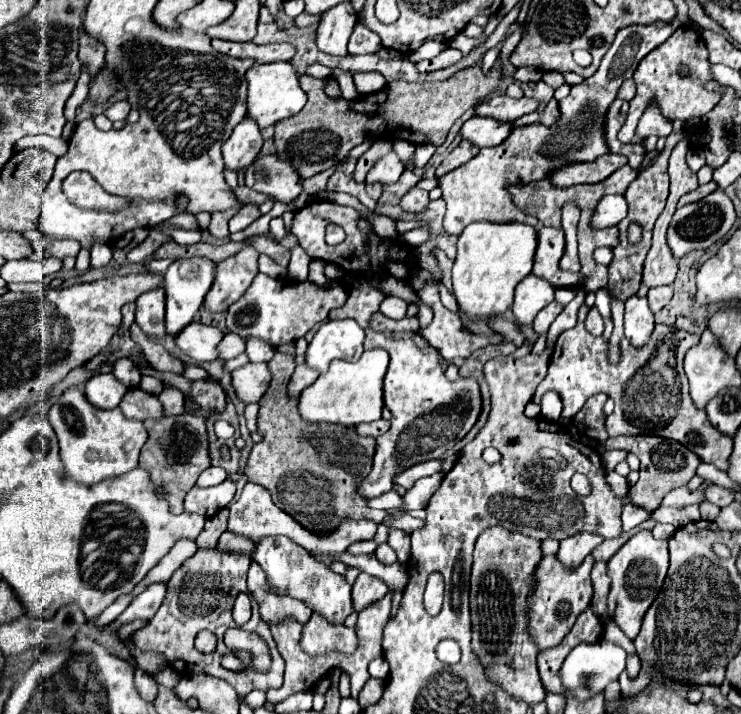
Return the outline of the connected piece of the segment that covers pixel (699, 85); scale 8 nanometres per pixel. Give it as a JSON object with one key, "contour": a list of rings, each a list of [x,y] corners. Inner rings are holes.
{"contour":[[[686,26],[686,28],[678,28],[664,44],[660,44],[660,48],[656,48],[656,52],[650,52],[636,68],[634,72],[634,82],[638,86],[636,96],[630,100],[630,112],[628,112],[628,120],[622,126],[618,138],[624,144],[640,144],[644,146],[644,138],[636,136],[636,124],[640,120],[640,116],[644,114],[644,110],[648,108],[650,102],[656,102],[660,112],[670,120],[690,120],[690,118],[702,118],[704,114],[708,114],[718,102],[720,102],[720,92],[708,92],[704,90],[704,84],[708,80],[714,80],[712,74],[712,64],[708,60],[708,52],[706,46],[698,34],[698,30]],[[680,64],[688,64],[690,66],[690,78],[682,78],[678,74],[678,66]]]}

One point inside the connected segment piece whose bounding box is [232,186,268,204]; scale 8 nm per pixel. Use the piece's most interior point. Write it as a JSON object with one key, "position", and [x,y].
{"position":[244,195]}

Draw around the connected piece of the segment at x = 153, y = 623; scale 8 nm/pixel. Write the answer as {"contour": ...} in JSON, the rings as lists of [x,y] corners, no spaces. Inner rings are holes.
{"contour":[[[218,546],[216,548],[200,548],[192,558],[188,558],[170,578],[168,582],[168,594],[166,600],[162,602],[160,610],[156,612],[156,616],[144,626],[140,628],[134,636],[132,642],[142,650],[142,652],[158,652],[164,654],[168,664],[180,674],[180,676],[188,676],[188,674],[210,674],[222,680],[228,680],[238,696],[246,696],[252,690],[268,690],[268,688],[280,688],[282,686],[282,674],[284,674],[284,660],[280,658],[276,644],[270,636],[268,624],[260,618],[258,614],[258,604],[252,602],[252,618],[248,622],[248,630],[256,632],[270,650],[270,658],[272,658],[272,666],[268,672],[254,672],[252,668],[246,668],[242,674],[228,674],[228,670],[224,670],[220,666],[222,656],[228,652],[222,638],[224,632],[228,628],[234,628],[234,620],[232,620],[232,606],[234,600],[240,592],[240,586],[244,586],[246,582],[246,570],[250,564],[250,556],[248,554],[238,554],[238,552],[220,552]],[[200,630],[210,630],[216,634],[218,638],[218,648],[214,654],[206,656],[200,654],[198,650],[194,650],[194,638]]]}

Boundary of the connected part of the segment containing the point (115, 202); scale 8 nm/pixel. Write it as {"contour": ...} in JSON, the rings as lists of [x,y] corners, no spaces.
{"contour":[[[72,172],[64,184],[64,194],[82,208],[110,208],[120,210],[124,208],[126,200],[120,196],[108,194],[88,172]]]}

